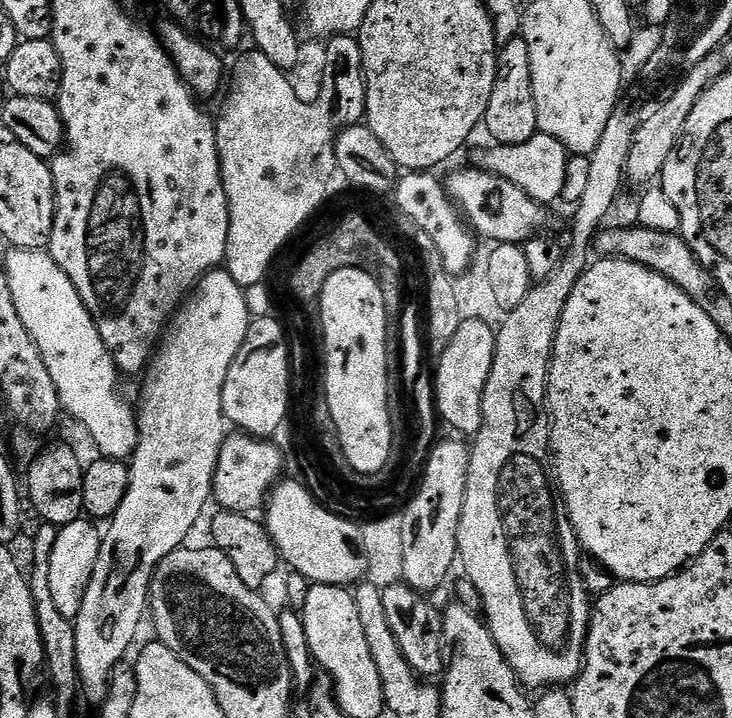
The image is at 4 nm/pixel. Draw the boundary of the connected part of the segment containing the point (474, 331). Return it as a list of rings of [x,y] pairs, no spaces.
[[[461,319],[454,338],[450,338],[450,346],[439,353],[437,360],[440,361],[434,369],[435,411],[439,419],[444,419],[456,431],[453,433],[461,437],[475,437],[482,426],[482,398],[490,370],[494,366],[495,349],[495,328],[491,328],[486,322]]]

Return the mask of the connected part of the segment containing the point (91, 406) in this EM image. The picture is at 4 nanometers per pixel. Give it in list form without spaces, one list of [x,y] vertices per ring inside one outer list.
[[[17,248],[9,253],[8,260],[5,259],[2,265],[8,272],[14,306],[17,307],[18,315],[25,323],[26,330],[41,351],[41,356],[60,395],[61,409],[67,415],[69,412],[88,431],[88,436],[96,443],[96,448],[100,451],[97,453],[101,457],[127,461],[136,453],[140,437],[140,431],[136,425],[136,413],[131,407],[124,408],[119,394],[116,393],[118,369],[112,361],[112,355],[108,353],[102,342],[102,334],[98,334],[98,326],[94,318],[86,310],[78,290],[74,290],[74,282],[66,278],[64,271],[56,265],[54,258],[47,251],[31,252],[25,248]]]

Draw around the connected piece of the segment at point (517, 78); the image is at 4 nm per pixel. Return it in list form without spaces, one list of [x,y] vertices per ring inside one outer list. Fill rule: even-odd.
[[[515,38],[499,45],[496,54],[494,94],[490,94],[490,106],[486,106],[483,121],[497,144],[521,144],[530,142],[530,138],[538,135],[538,110],[534,106],[534,86],[530,78],[530,50],[526,50],[526,42],[523,38]]]

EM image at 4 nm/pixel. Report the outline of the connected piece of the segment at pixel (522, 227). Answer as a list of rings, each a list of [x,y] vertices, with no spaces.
[[[460,168],[446,177],[446,189],[453,204],[460,210],[468,227],[477,237],[485,236],[496,244],[525,245],[548,220],[549,209],[532,200],[514,182],[502,179],[483,169]]]

